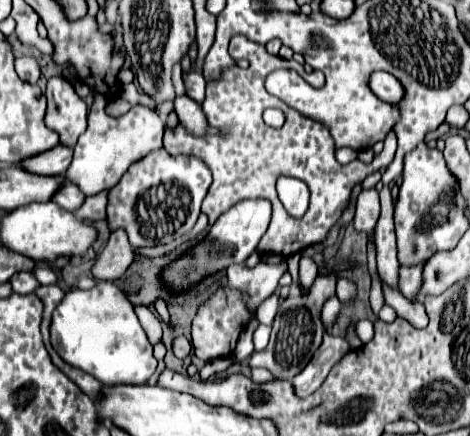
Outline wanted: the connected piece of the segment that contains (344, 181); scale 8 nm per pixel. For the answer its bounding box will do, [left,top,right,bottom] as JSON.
[163,35,397,255]

